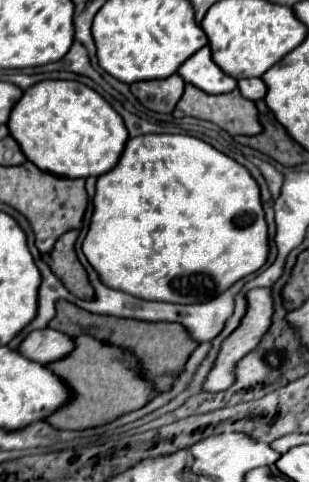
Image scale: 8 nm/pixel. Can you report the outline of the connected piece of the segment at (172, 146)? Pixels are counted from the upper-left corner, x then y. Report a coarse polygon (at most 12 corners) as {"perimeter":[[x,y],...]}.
{"perimeter":[[131,138],[83,242],[115,290],[209,302],[269,258],[259,186]]}

